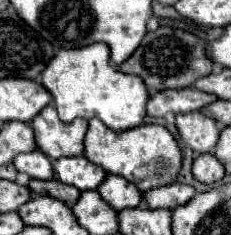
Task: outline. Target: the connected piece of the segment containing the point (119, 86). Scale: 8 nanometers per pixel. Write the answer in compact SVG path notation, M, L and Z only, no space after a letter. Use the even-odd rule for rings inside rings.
M93 43L89 47L79 49L61 49L47 63L41 73L41 85L51 93L59 119L63 123L71 123L73 119L93 119L97 117L113 131L125 131L137 127L145 119L145 105L149 99L149 91L137 75L125 75L117 71L109 61L109 47L105 43Z

